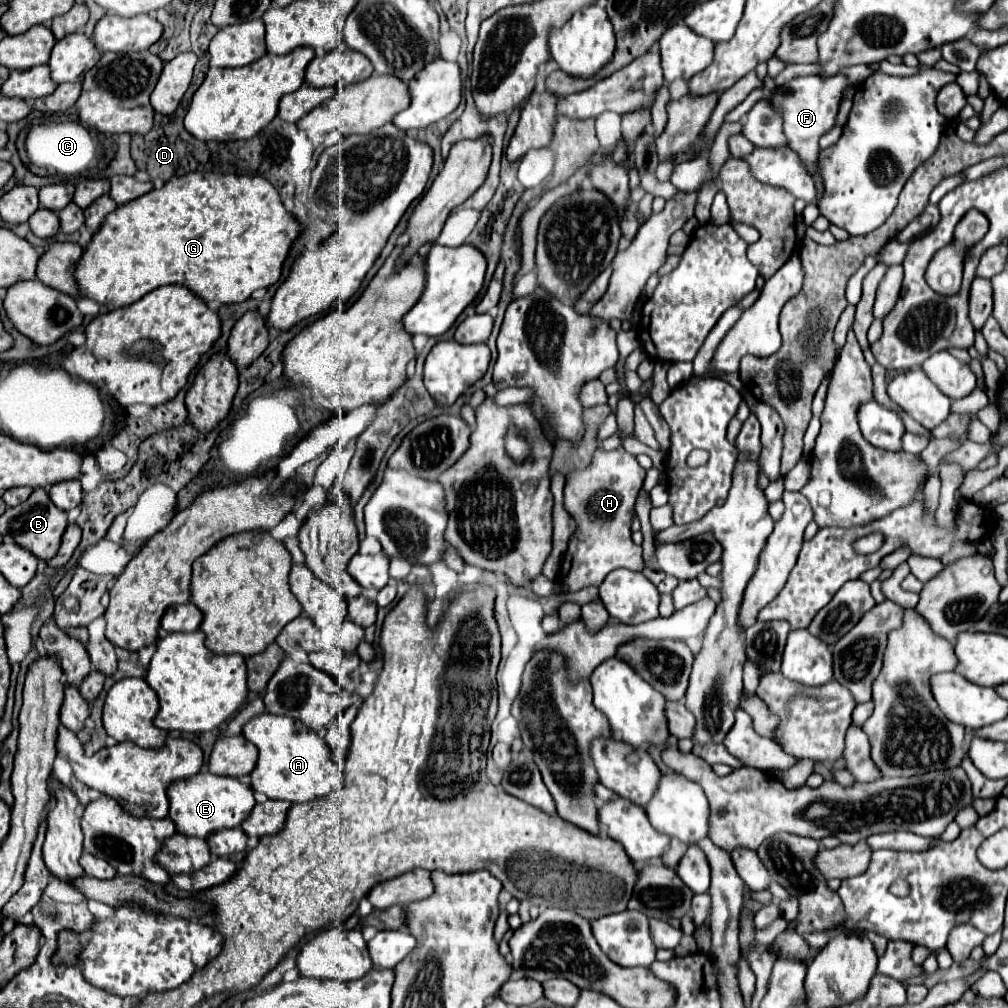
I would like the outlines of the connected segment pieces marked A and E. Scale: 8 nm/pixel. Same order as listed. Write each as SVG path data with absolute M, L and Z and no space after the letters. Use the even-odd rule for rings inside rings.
M262 713L252 717L242 727L242 735L258 749L258 761L250 773L250 787L264 793L268 799L306 803L342 787L342 771L332 761L326 741L320 739L314 731L308 731L300 721Z
M200 771L190 779L178 779L166 789L170 801L170 819L176 825L176 831L188 837L210 837L212 833L228 827L240 827L240 823L248 817L250 809L256 805L254 793L248 785L240 783L236 777L212 775L208 771Z

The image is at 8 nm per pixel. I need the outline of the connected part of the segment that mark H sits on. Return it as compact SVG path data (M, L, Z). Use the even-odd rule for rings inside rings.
M620 447L610 453L596 449L592 465L582 473L570 473L566 479L564 507L578 523L578 531L570 537L560 565L560 579L570 591L600 585L612 569L626 568L639 572L644 569L642 547L636 545L631 536L634 503L644 477L646 471L638 465L636 457Z

